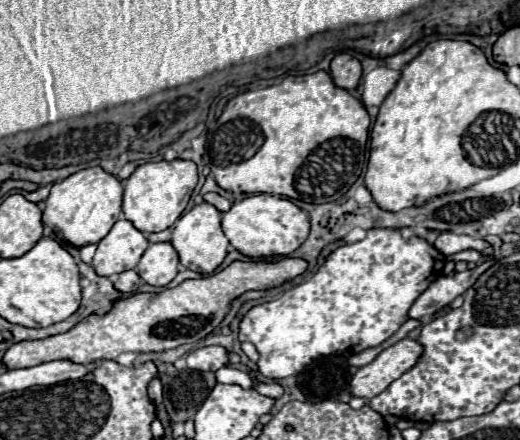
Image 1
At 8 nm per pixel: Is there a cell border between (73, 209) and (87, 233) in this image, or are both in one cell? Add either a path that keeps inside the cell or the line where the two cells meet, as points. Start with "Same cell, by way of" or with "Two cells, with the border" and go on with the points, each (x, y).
Same cell, by way of (63, 223)

